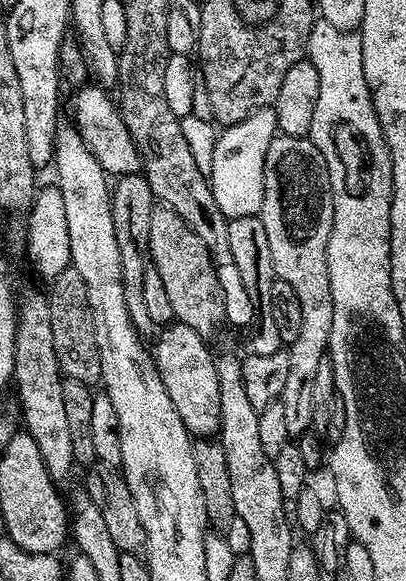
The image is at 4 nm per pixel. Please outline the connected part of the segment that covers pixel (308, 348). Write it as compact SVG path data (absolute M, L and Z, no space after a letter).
M278 135L270 143L264 160L264 198L258 216L262 227L266 227L276 276L294 287L302 307L302 328L298 339L287 346L290 368L279 397L286 414L286 431L289 438L296 439L313 428L314 374L327 354L330 327L334 327L334 295L330 293L326 263L334 223L332 184L326 159L322 159L322 151L318 151L311 136Z

